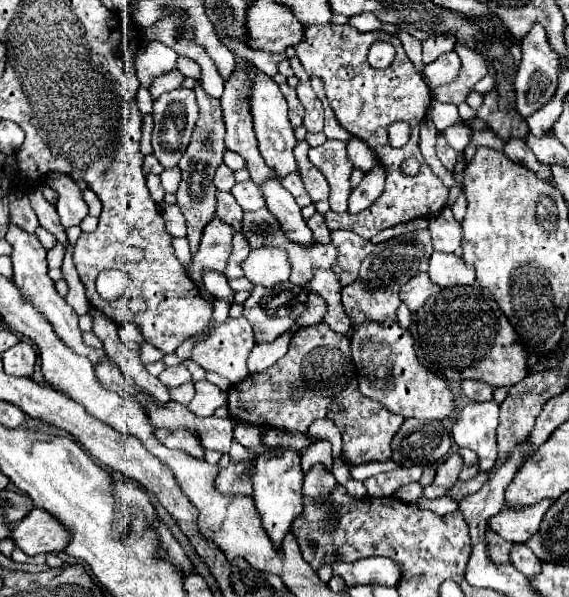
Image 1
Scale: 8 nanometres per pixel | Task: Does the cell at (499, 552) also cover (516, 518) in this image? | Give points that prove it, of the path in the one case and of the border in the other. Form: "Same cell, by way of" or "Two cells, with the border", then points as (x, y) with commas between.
Two cells, with the border (488, 526), (491, 527), (491, 529), (493, 529), (493, 531), (497, 533), (497, 535), (504, 537), (507, 541), (510, 541), (512, 544)

